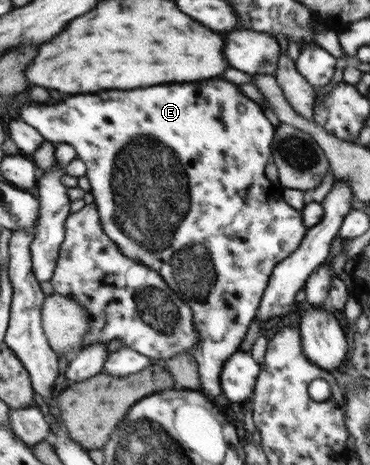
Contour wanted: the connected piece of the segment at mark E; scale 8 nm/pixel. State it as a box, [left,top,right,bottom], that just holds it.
[16,78,305,402]

